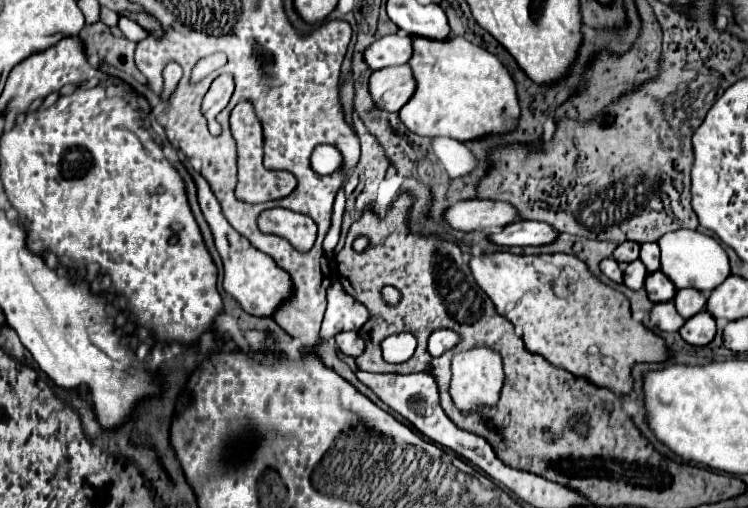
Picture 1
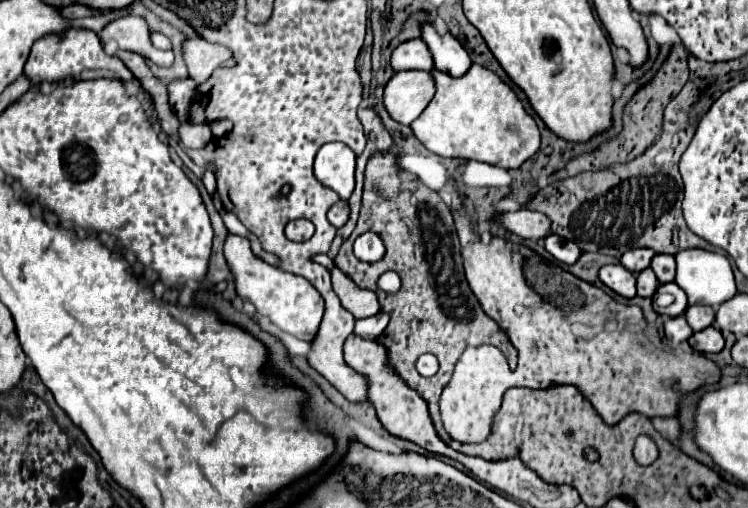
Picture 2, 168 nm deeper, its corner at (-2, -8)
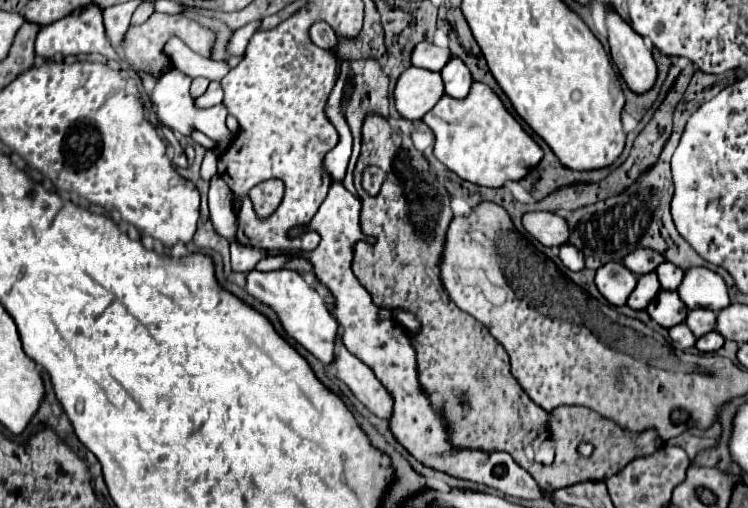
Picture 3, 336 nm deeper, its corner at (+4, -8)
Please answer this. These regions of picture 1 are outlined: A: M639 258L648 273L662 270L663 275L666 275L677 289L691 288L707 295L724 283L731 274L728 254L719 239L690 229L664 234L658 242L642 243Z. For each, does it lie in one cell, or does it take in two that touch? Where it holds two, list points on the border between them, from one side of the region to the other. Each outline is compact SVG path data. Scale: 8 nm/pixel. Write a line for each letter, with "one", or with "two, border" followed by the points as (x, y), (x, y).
A: two, border (657, 242), (660, 250), (661, 269)

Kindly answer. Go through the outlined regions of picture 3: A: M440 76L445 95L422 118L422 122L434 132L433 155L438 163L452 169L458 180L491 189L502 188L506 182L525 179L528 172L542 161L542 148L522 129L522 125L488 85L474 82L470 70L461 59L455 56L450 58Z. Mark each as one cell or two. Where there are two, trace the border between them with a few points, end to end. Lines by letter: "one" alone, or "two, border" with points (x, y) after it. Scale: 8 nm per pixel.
A: two, border (475, 82), (469, 88), (466, 96), (461, 99), (454, 98), (448, 94), (445, 95)

